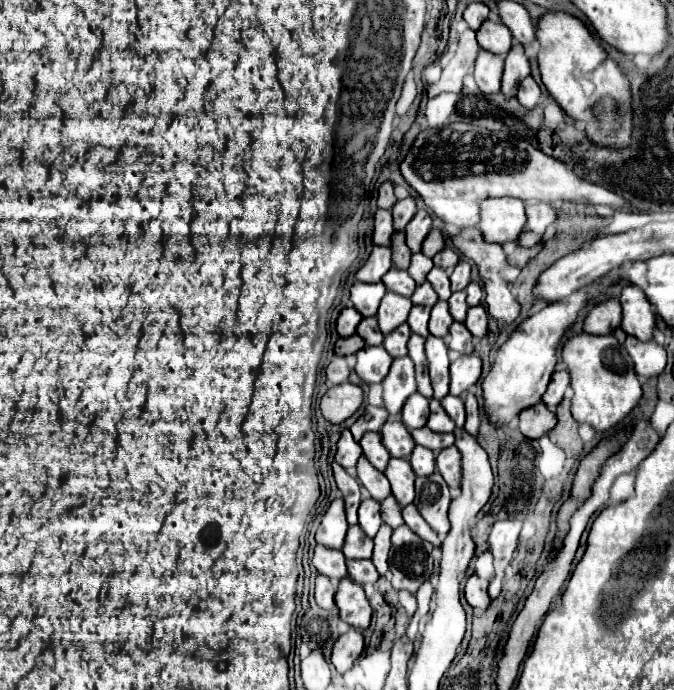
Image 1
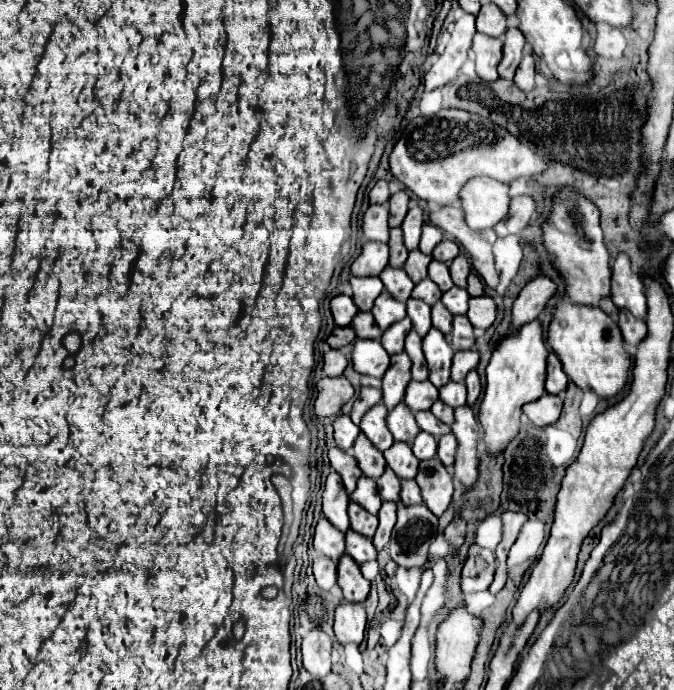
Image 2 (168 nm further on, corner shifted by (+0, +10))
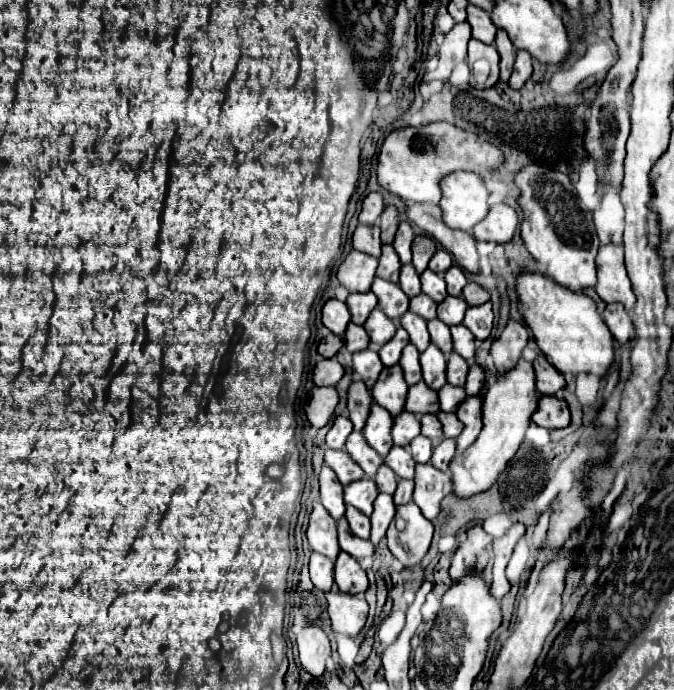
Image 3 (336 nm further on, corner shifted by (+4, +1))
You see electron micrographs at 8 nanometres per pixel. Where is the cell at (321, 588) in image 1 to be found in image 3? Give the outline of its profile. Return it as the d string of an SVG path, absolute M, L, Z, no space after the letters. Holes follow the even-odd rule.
M320 553L310 555L310 579L316 589L330 591L334 585L334 563Z

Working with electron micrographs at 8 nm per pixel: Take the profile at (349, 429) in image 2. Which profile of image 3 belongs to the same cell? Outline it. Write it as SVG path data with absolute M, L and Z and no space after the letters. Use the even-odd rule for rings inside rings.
M338 415L326 435L326 445L330 449L344 449L344 443L350 433L352 433L352 421L346 415Z

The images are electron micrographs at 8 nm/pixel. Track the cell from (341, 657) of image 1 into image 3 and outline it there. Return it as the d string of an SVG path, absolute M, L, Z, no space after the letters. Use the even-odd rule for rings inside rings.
M328 591L326 601L328 601L328 615L332 619L332 629L356 637L368 617L368 603L364 595Z

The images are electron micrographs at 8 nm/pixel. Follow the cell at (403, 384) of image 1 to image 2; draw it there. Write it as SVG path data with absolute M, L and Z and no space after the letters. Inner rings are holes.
M398 352L390 356L390 368L386 370L382 378L382 392L384 392L384 404L388 410L392 410L396 404L404 400L404 392L408 382L412 380L410 376L410 358L406 352Z

